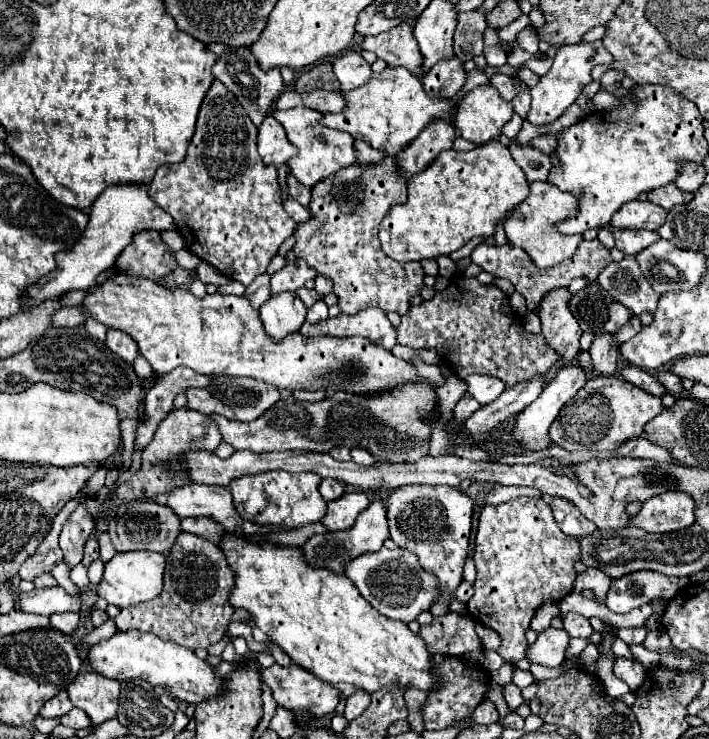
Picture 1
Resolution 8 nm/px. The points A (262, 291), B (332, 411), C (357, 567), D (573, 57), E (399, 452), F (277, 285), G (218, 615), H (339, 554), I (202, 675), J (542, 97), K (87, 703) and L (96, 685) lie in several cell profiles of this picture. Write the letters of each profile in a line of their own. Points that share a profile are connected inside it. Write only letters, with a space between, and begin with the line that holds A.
A
B E
C
D J
F
G
H
I
K L

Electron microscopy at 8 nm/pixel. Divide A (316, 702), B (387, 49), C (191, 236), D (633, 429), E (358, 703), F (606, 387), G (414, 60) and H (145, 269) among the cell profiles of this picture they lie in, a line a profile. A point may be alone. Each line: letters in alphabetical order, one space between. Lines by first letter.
A
B G
C
D F
E
H

